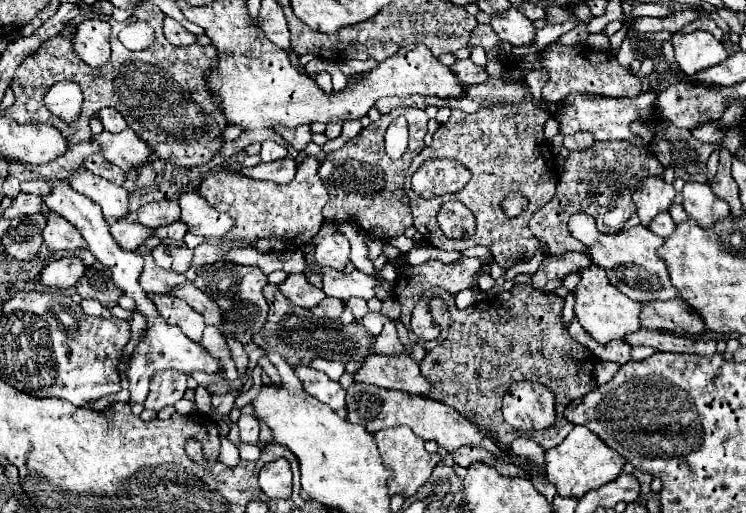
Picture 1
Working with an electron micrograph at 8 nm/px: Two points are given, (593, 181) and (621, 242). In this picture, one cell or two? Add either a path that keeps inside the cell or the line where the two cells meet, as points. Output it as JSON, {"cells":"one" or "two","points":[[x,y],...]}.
{"cells":"two","points":[[568,221],[575,214],[591,215],[596,220],[597,228],[605,234],[616,234],[627,225]]}

